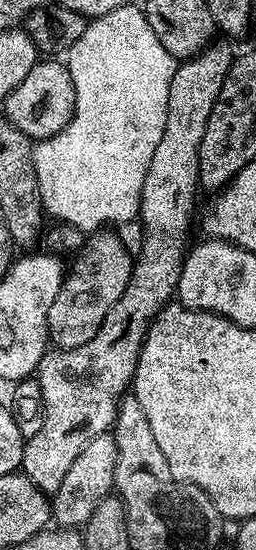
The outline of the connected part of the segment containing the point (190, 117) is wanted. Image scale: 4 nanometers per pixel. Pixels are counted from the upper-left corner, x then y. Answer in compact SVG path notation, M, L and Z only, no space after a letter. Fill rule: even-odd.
M218 39L201 49L194 57L187 57L175 68L172 83L168 87L168 115L164 123L164 135L160 135L160 143L156 143L156 151L152 151L152 163L148 163L148 175L144 175L144 191L140 222L146 232L142 241L142 254L137 254L132 265L130 282L106 316L103 325L95 337L88 339L75 349L55 348L42 356L38 364L36 376L40 383L40 391L44 391L44 427L36 431L36 435L26 438L24 459L21 472L32 479L35 487L47 495L53 495L60 487L64 475L76 463L80 451L96 439L96 435L111 432L114 418L118 415L118 402L131 388L136 363L140 359L142 344L150 322L158 316L158 312L175 300L178 292L178 280L182 270L182 261L188 252L186 232L190 229L190 220L194 217L194 200L200 194L198 184L198 168L200 167L200 139L204 139L204 127L208 127L208 115L212 115L212 107L216 107L216 99L220 95L220 87L224 87L224 79L232 67L236 53L230 50L231 42Z

